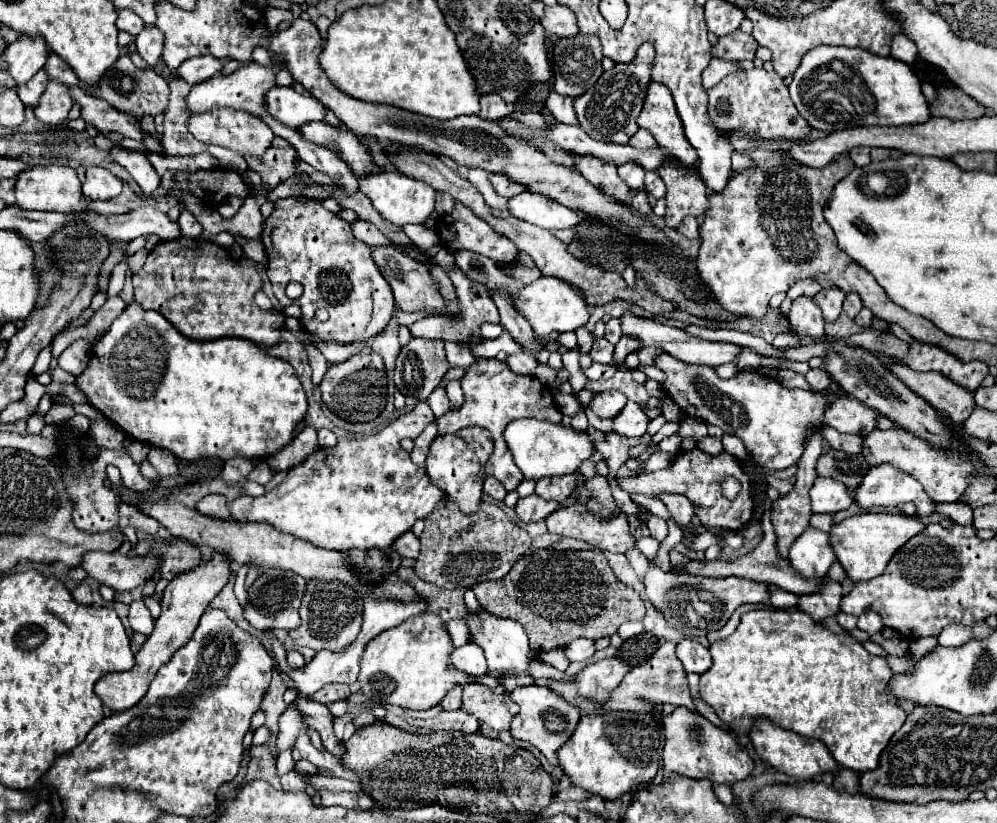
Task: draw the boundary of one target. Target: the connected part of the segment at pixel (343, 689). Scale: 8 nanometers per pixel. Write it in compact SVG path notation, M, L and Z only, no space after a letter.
M330 683L330 685L322 687L320 691L316 691L312 699L318 701L318 703L322 703L322 705L330 705L330 703L334 703L334 701L344 701L344 699L348 699L348 695L350 695L350 687L348 687L348 685Z

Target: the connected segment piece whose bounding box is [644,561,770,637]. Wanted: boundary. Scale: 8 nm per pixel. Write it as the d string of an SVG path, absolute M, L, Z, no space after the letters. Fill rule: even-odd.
M654 561L644 577L646 585L646 597L652 605L656 605L670 627L680 629L688 637L704 637L712 629L718 631L726 625L726 621L732 617L732 613L744 605L744 603L766 603L770 605L770 593L768 585L746 581L746 579L710 579L710 577L686 577L686 575L674 575L660 571Z

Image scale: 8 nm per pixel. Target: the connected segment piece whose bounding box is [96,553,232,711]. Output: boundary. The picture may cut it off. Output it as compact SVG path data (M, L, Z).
M220 553L220 559L214 561L214 557L202 561L200 565L196 565L196 569L190 569L186 573L180 573L178 577L174 577L170 581L170 585L164 589L162 593L162 615L156 619L154 631L150 633L150 637L146 639L146 643L140 647L140 651L136 653L136 663L130 671L124 673L110 673L104 675L98 683L96 683L96 695L102 699L102 703L112 709L112 711L126 711L132 709L148 691L156 671L160 669L160 665L168 663L172 659L172 655L186 645L186 641L192 637L200 617L204 615L204 611L210 607L212 599L222 591L222 587L228 583L230 579L230 559Z

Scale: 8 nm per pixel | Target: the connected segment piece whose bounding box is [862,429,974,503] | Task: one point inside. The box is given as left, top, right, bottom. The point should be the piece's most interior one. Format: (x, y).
(944, 475)

